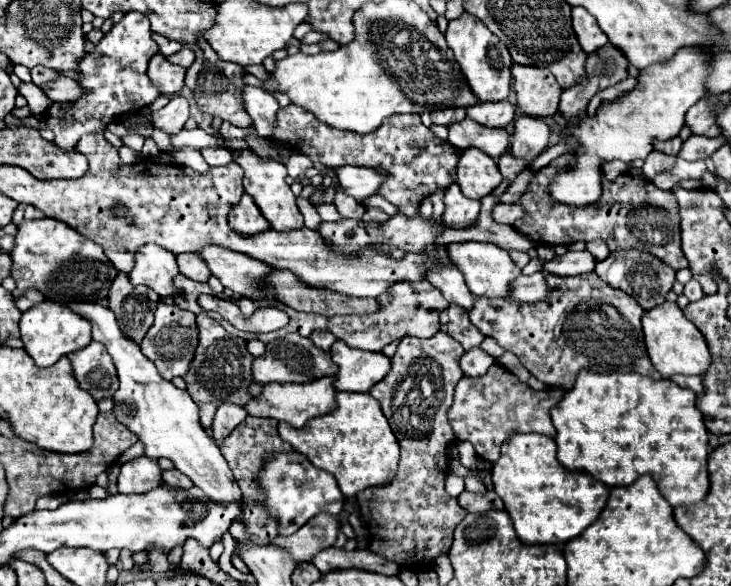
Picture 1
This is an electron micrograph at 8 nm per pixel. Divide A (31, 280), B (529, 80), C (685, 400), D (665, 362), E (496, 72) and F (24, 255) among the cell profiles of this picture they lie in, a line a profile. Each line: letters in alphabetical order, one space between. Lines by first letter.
A F
B
C
D
E

